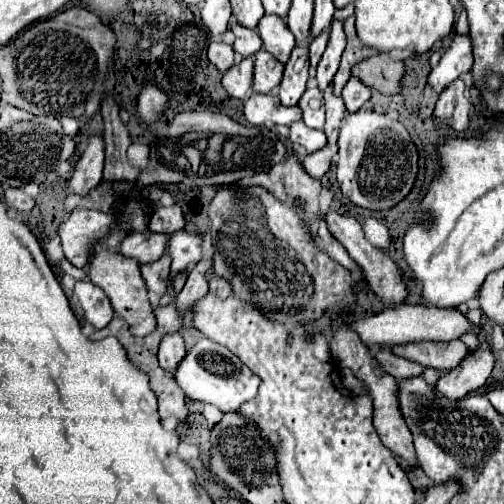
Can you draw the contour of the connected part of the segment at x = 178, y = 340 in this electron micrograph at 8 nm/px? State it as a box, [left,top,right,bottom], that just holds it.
[158,333,186,373]

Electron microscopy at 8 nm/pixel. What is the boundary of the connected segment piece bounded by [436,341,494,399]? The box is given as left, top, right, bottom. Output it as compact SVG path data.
M488 341L480 343L476 349L470 349L466 359L452 371L448 371L436 383L436 391L448 399L462 399L470 391L480 389L494 369L494 353Z

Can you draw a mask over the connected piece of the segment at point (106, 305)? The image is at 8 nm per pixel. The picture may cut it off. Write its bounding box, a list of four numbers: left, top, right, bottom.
[74,281,114,329]

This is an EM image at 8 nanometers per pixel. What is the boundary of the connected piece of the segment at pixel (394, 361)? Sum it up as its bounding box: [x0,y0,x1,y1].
[376,351,424,379]

